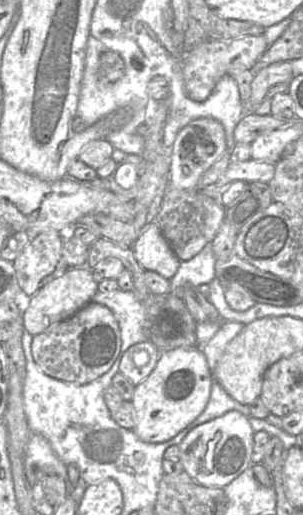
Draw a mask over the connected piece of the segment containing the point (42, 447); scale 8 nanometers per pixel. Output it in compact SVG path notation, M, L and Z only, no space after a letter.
M30 434L24 471L31 486L45 474L55 474L67 480L67 466L56 456L48 440L40 434Z

